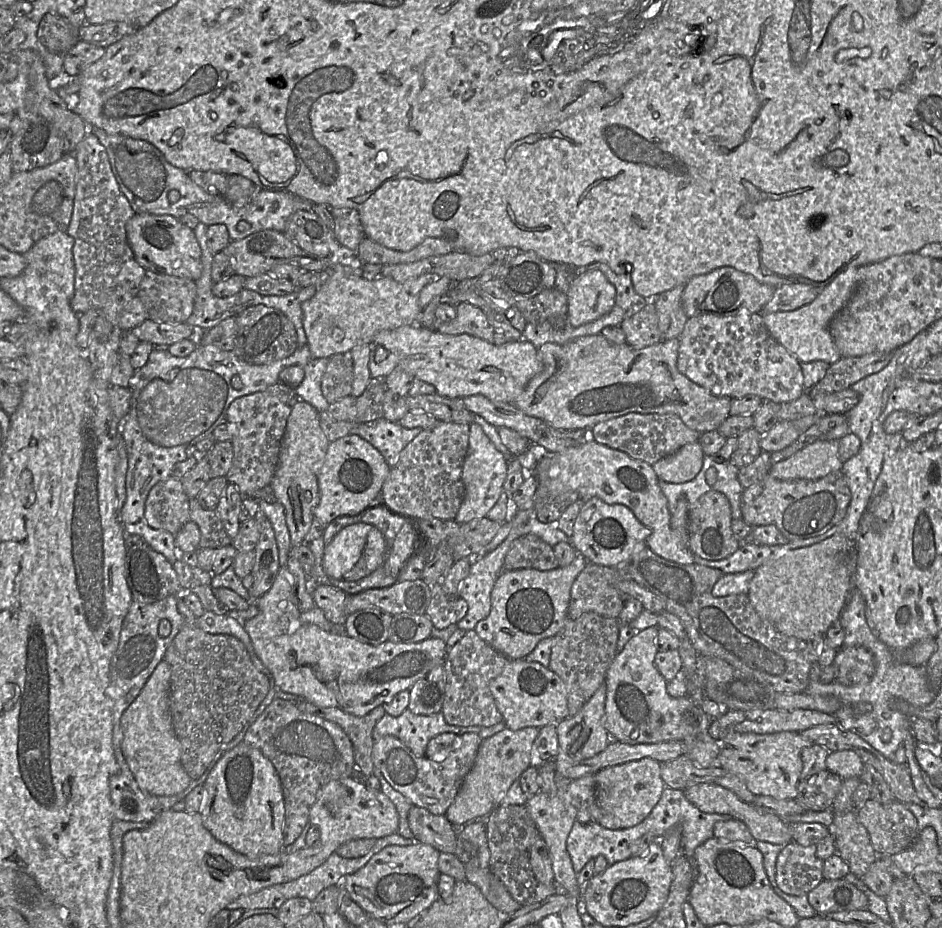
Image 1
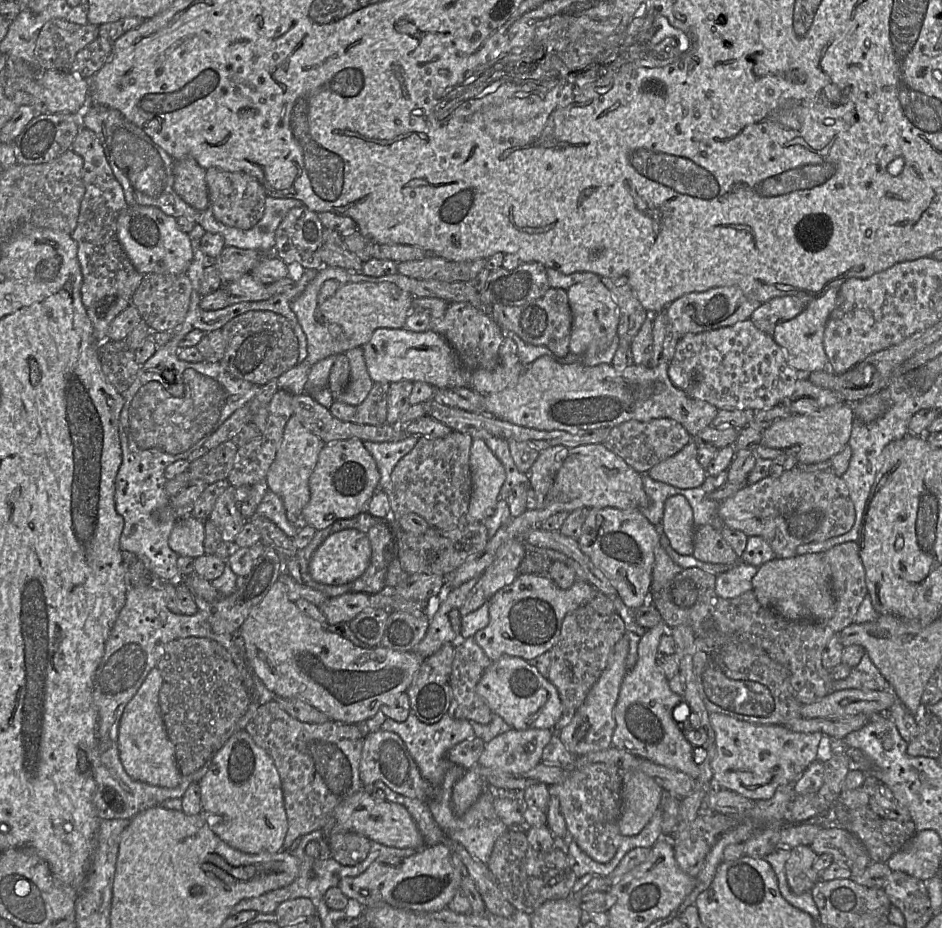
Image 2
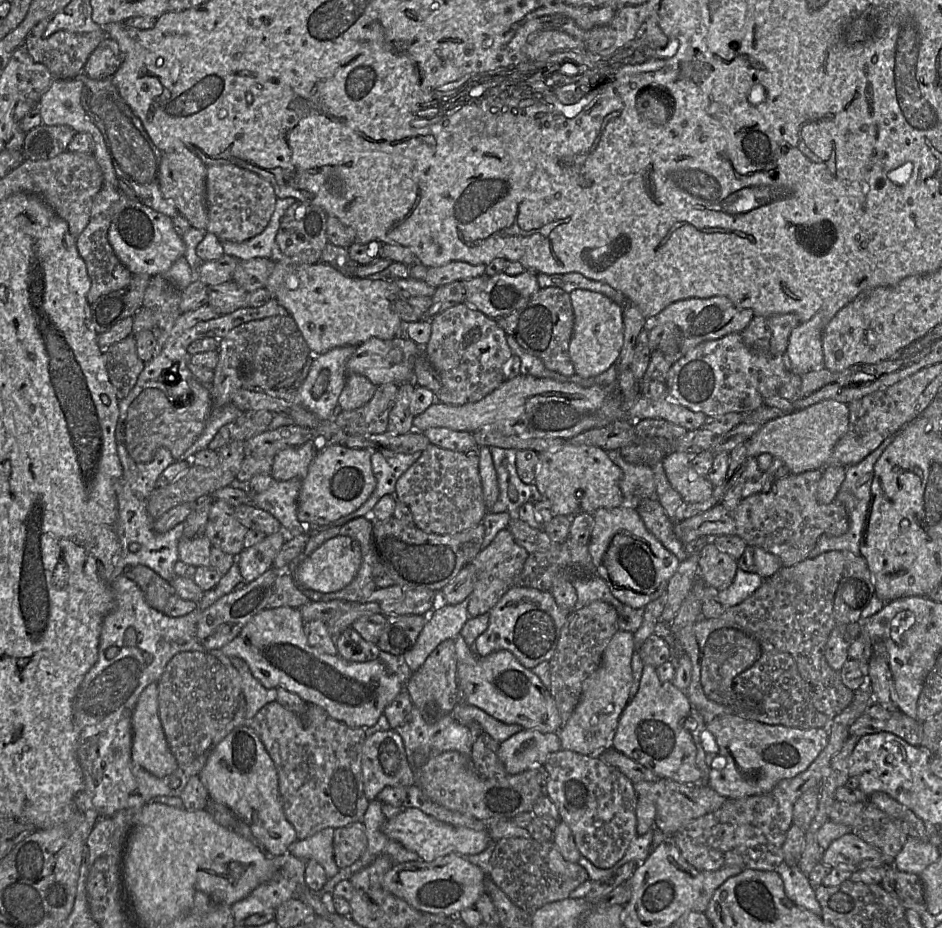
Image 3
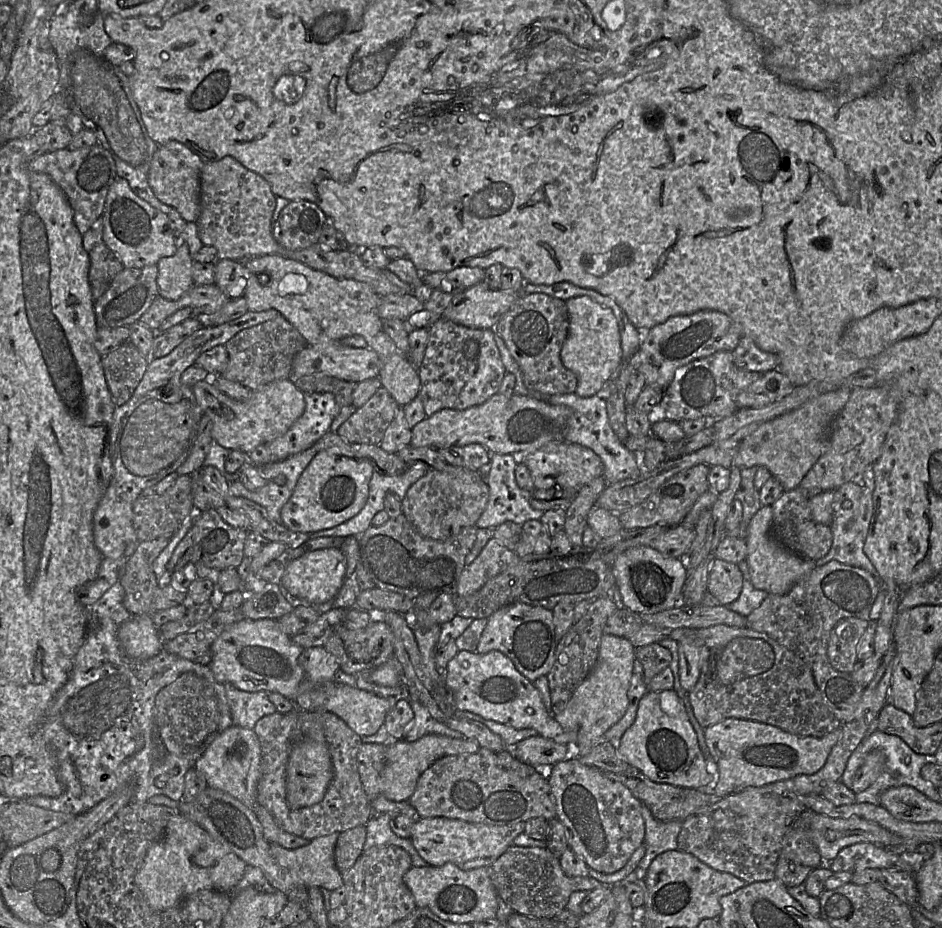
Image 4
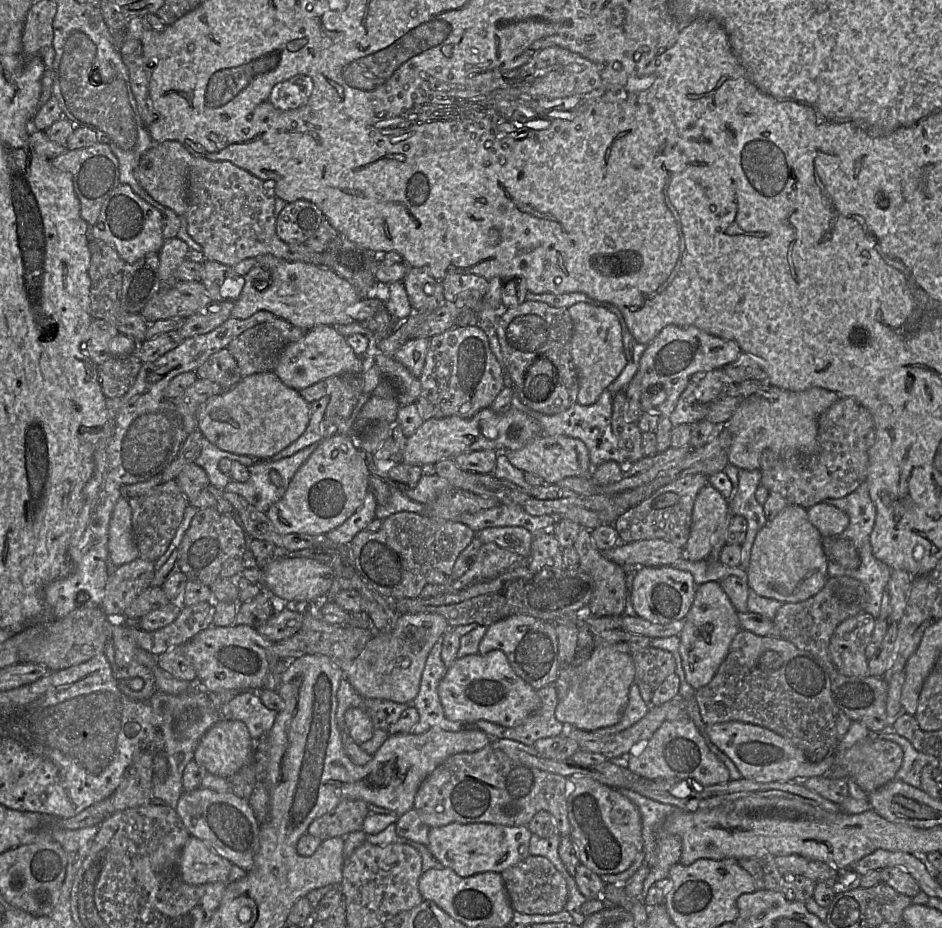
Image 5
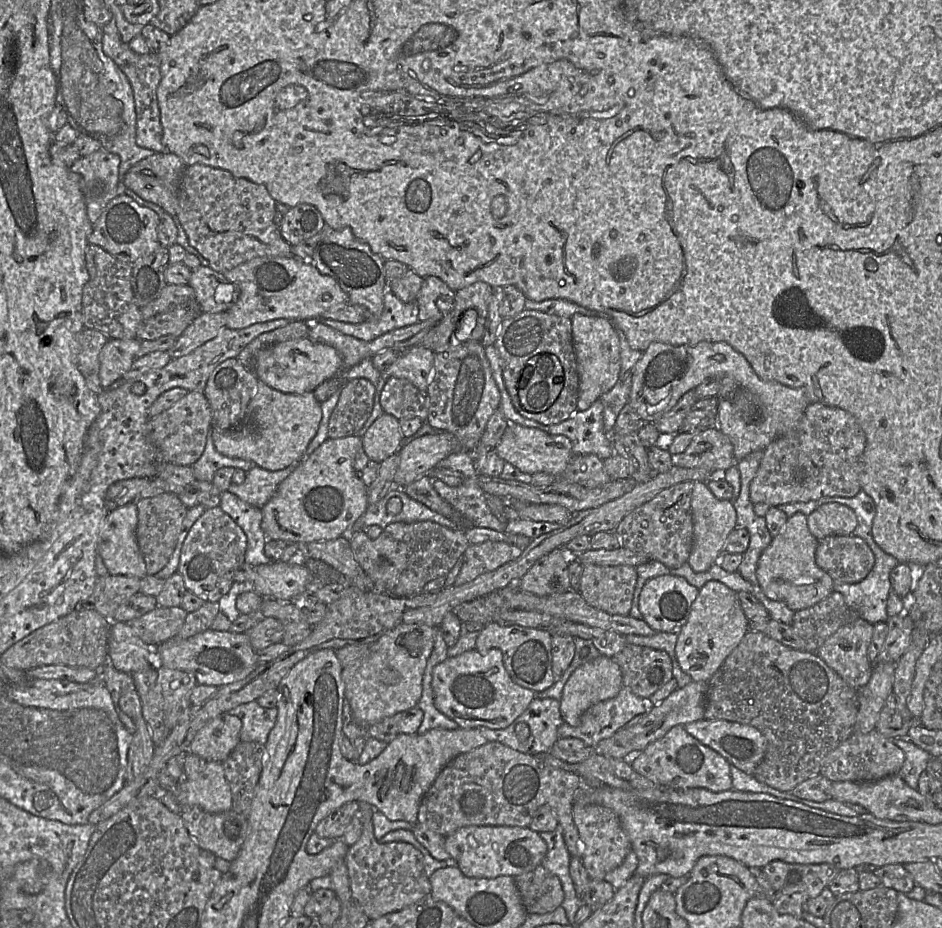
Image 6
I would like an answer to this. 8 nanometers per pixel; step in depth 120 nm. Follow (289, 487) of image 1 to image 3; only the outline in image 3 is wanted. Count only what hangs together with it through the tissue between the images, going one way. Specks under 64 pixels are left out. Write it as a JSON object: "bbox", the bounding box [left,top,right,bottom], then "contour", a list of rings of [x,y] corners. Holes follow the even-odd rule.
{"bbox":[270,444,316,481],"contour":[[[311,444],[280,450],[273,458],[270,476],[274,481],[304,479],[316,453]]]}

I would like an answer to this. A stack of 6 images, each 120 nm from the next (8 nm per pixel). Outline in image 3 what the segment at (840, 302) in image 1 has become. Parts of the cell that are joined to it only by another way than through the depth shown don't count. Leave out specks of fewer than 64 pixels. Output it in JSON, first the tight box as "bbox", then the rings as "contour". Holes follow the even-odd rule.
{"bbox":[785,317,824,376],"contour":[[[820,317],[799,323],[792,330],[785,353],[791,372],[802,376],[823,365],[823,333],[824,326]]]}

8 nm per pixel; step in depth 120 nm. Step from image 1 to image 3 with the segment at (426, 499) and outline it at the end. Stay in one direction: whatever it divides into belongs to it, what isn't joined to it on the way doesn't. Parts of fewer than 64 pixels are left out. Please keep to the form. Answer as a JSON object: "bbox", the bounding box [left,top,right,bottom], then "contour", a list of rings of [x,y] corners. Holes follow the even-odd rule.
{"bbox":[394,443,488,534],"contour":[[[430,443],[397,480],[394,496],[409,507],[415,525],[426,533],[455,534],[482,523],[488,511],[479,475],[479,448],[462,453]]]}

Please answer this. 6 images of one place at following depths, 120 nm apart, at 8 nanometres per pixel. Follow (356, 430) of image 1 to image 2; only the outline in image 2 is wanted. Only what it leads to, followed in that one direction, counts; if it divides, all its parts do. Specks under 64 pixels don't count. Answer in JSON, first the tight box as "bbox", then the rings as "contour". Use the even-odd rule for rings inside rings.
{"bbox":[363,434,420,491],"contour":[[[414,434],[397,442],[363,441],[364,446],[374,458],[380,473],[378,491],[383,490],[389,483],[396,464],[414,448],[420,437]]]}

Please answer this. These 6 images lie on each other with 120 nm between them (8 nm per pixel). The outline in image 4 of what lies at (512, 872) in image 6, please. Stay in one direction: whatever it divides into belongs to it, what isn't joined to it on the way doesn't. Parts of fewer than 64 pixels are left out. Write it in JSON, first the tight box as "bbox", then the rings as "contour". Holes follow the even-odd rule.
{"bbox":[410,817,525,870],"contour":[[[420,817],[413,826],[410,840],[428,865],[443,866],[451,862],[463,870],[471,870],[491,865],[514,845],[514,839],[524,831],[525,822],[512,825],[487,825],[444,817]]]}

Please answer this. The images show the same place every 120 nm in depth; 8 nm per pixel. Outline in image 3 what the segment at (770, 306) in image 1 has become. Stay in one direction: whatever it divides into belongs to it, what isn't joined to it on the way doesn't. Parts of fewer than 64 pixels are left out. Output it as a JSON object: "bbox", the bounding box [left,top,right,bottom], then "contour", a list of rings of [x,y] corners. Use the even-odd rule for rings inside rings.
{"bbox":[741,313,798,357],"contour":[[[792,313],[755,316],[741,336],[752,350],[785,357],[789,336],[798,324],[798,317]]]}

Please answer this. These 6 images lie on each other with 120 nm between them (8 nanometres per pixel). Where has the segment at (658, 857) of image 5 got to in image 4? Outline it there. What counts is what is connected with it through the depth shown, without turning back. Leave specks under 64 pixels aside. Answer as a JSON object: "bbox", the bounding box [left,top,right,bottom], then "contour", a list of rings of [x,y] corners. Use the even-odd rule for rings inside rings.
{"bbox":[632,803,683,880],"contour":[[[642,803],[641,814],[644,819],[645,835],[643,845],[645,855],[632,872],[636,880],[644,880],[653,859],[668,850],[678,850],[677,837],[683,821],[660,821],[656,819],[650,809]]]}

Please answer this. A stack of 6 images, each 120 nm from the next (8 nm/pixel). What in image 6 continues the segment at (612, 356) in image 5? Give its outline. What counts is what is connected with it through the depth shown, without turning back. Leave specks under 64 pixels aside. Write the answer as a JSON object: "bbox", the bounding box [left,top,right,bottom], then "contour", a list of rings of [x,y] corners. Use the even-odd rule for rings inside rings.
{"bbox":[571,313,620,410],"contour":[[[576,313],[571,318],[573,347],[579,374],[577,408],[587,410],[599,397],[616,384],[620,369],[619,337],[612,322],[604,316],[586,316]]]}

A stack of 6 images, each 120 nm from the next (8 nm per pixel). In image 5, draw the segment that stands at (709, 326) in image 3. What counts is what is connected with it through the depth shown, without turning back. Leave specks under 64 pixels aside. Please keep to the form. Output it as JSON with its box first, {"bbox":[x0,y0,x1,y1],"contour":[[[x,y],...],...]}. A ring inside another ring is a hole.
{"bbox":[639,326,741,419],"contour":[[[666,326],[646,345],[639,361],[642,411],[654,414],[658,419],[663,415],[671,415],[694,374],[723,368],[734,362],[741,352],[736,341],[713,336],[695,326]]]}

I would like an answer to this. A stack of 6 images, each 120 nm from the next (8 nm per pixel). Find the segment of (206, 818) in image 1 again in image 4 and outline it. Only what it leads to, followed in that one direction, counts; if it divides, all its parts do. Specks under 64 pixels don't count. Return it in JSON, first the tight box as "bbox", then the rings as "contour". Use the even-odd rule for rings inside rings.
{"bbox":[194,725,311,849],"contour":[[[232,725],[220,732],[196,760],[194,767],[205,778],[209,787],[224,791],[251,809],[260,822],[263,835],[269,843],[278,844],[286,849],[297,849],[311,840],[282,830],[273,816],[257,801],[257,785],[260,778],[261,749],[253,729]]]}

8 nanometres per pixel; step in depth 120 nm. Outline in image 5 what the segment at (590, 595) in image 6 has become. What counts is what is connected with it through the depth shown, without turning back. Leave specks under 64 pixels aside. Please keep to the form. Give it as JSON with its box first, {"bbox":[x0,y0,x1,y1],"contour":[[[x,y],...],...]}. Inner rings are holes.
{"bbox":[573,527,626,616],"contour":[[[582,527],[573,546],[579,556],[579,568],[590,575],[594,582],[594,591],[588,605],[591,615],[622,616],[624,615],[626,601],[626,573],[621,565],[607,559],[604,553],[597,550],[590,537],[590,530]]]}

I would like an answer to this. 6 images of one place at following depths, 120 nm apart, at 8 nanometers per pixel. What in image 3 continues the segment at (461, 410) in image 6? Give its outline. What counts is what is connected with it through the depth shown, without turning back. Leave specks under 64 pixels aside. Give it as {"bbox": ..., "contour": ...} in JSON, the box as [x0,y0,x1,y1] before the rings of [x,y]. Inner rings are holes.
{"bbox":[424,302,512,405],"contour":[[[462,302],[435,315],[430,322],[431,336],[424,354],[441,381],[436,401],[449,405],[475,403],[505,381],[504,370],[512,352],[496,319]]]}

